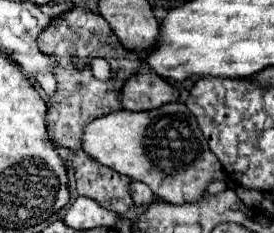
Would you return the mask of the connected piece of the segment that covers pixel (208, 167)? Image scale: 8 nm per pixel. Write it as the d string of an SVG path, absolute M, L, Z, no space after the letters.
M169 102L145 112L117 110L101 116L85 126L81 148L99 164L131 180L145 182L153 194L171 204L199 200L211 180L225 180L221 162L209 150L195 116L183 102Z

